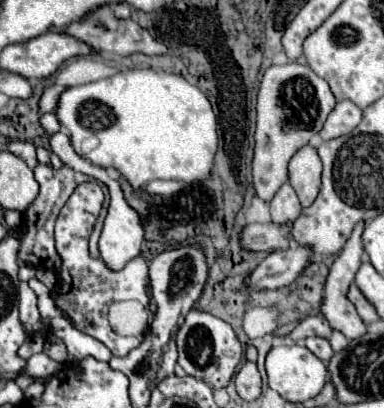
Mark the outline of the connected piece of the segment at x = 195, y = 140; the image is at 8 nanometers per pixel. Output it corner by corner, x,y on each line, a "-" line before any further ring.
139,67
123,69
113,77
65,89
57,101
55,115
69,131
79,157
101,167
115,167
135,189
145,189
153,195
173,195
189,183
207,179
211,173
217,151
217,117
201,89
181,75

